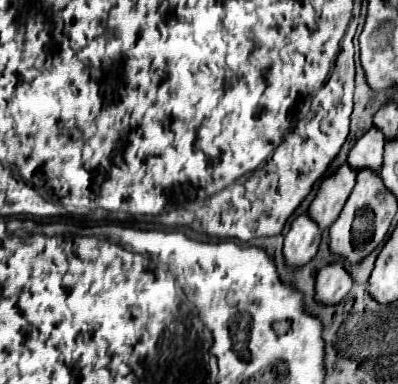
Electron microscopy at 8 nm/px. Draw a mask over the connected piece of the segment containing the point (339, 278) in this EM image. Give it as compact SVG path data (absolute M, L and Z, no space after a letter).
M333 261L317 273L317 299L323 303L339 303L353 287L353 277L341 261Z

